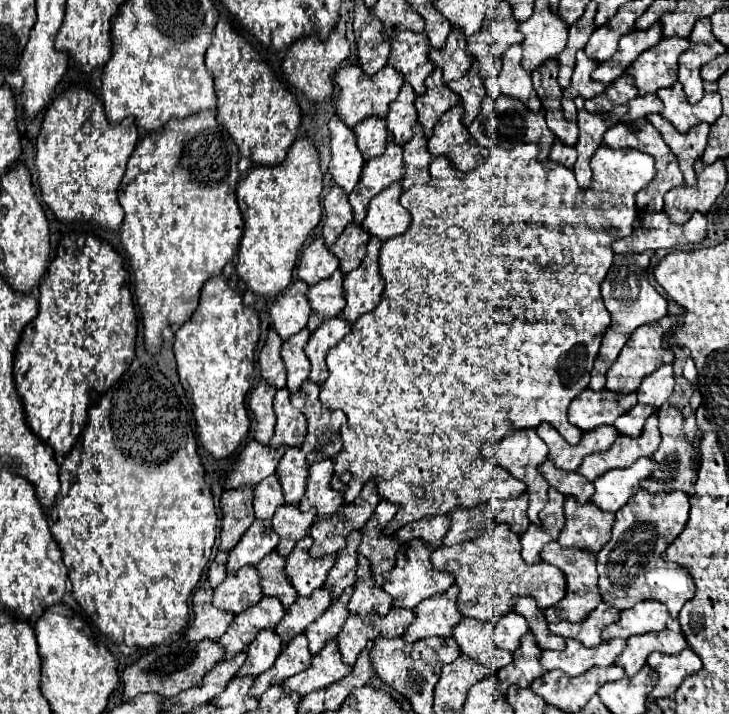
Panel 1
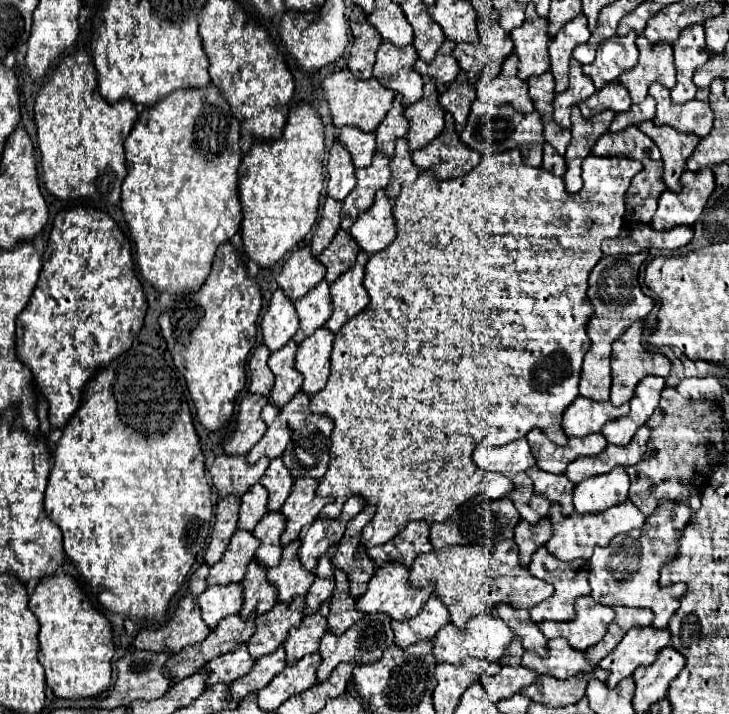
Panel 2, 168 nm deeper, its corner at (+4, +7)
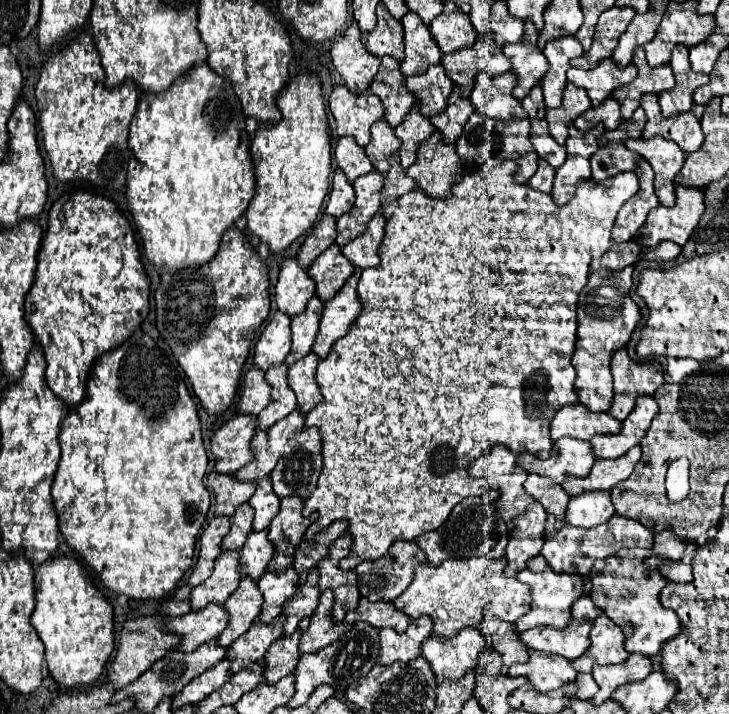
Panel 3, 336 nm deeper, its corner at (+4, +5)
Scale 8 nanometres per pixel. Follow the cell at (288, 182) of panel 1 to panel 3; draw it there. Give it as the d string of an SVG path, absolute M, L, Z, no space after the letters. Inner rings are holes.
M298 74L280 92L278 108L282 120L272 126L260 126L250 146L256 192L246 210L248 230L268 246L270 254L284 252L298 236L312 230L328 192L332 162L320 80L312 74Z

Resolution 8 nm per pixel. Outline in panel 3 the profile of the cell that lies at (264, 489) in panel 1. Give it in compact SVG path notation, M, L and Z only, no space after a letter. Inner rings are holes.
M248 502L236 510L236 514L230 520L232 528L222 540L222 550L240 550L240 546L252 532L252 518L254 518L252 506L248 506Z

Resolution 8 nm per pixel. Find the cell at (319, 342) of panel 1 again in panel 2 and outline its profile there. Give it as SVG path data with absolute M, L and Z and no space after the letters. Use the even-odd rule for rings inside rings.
M318 328L308 340L298 346L296 370L304 376L302 392L314 396L326 386L330 374L330 350L334 334L326 328Z

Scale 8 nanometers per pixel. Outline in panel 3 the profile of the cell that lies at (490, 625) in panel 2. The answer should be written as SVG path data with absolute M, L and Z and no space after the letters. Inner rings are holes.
M464 628L454 638L430 636L422 644L422 656L432 664L438 678L462 678L478 662L480 652L488 648L480 628Z

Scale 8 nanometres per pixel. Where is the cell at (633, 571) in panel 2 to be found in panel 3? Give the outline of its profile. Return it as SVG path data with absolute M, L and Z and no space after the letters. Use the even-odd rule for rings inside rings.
M666 528L654 534L652 548L622 548L616 556L598 560L594 564L590 572L590 580L592 580L590 598L598 608L604 610L606 616L610 616L616 624L624 628L628 652L654 656L656 652L660 652L662 644L668 638L680 632L678 616L672 610L664 608L658 600L658 594L666 586L666 582L664 578L660 578L660 574L652 574L652 570L644 570L644 558L648 558L648 554L664 554L666 558L682 560L684 550L686 550L686 540L678 538L672 528Z

